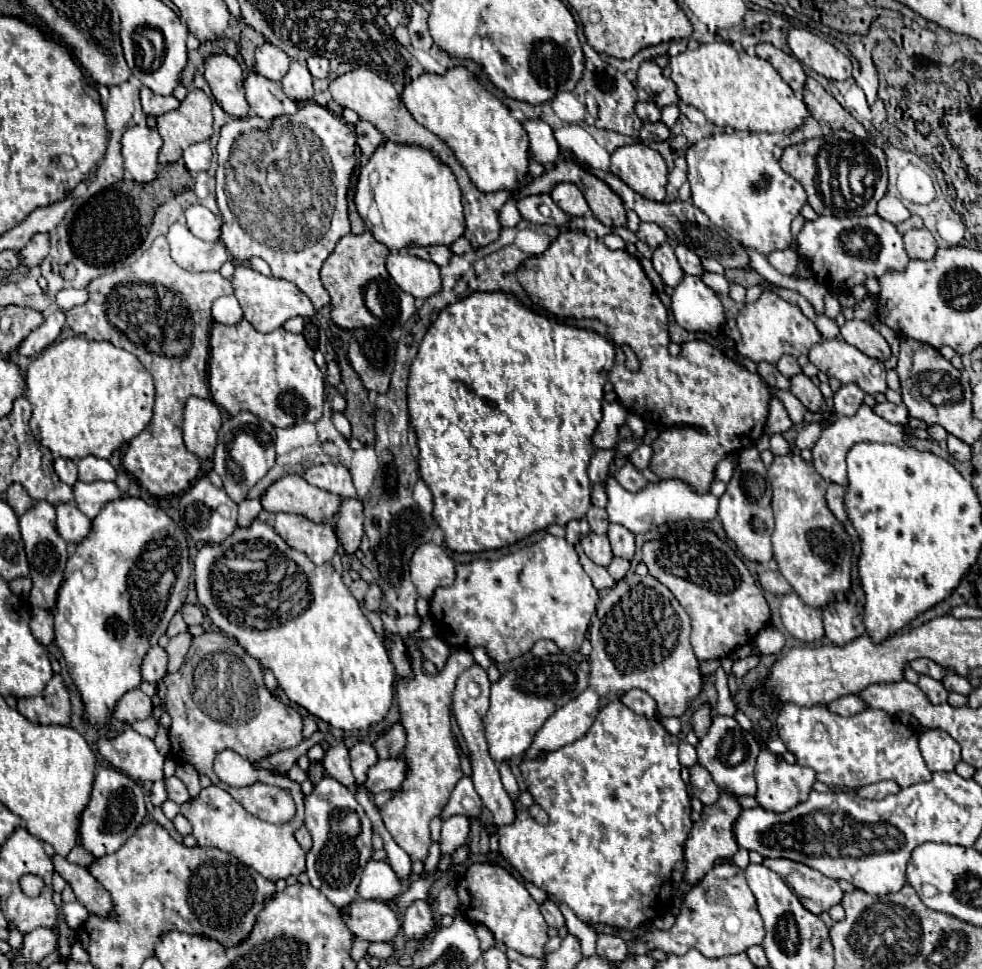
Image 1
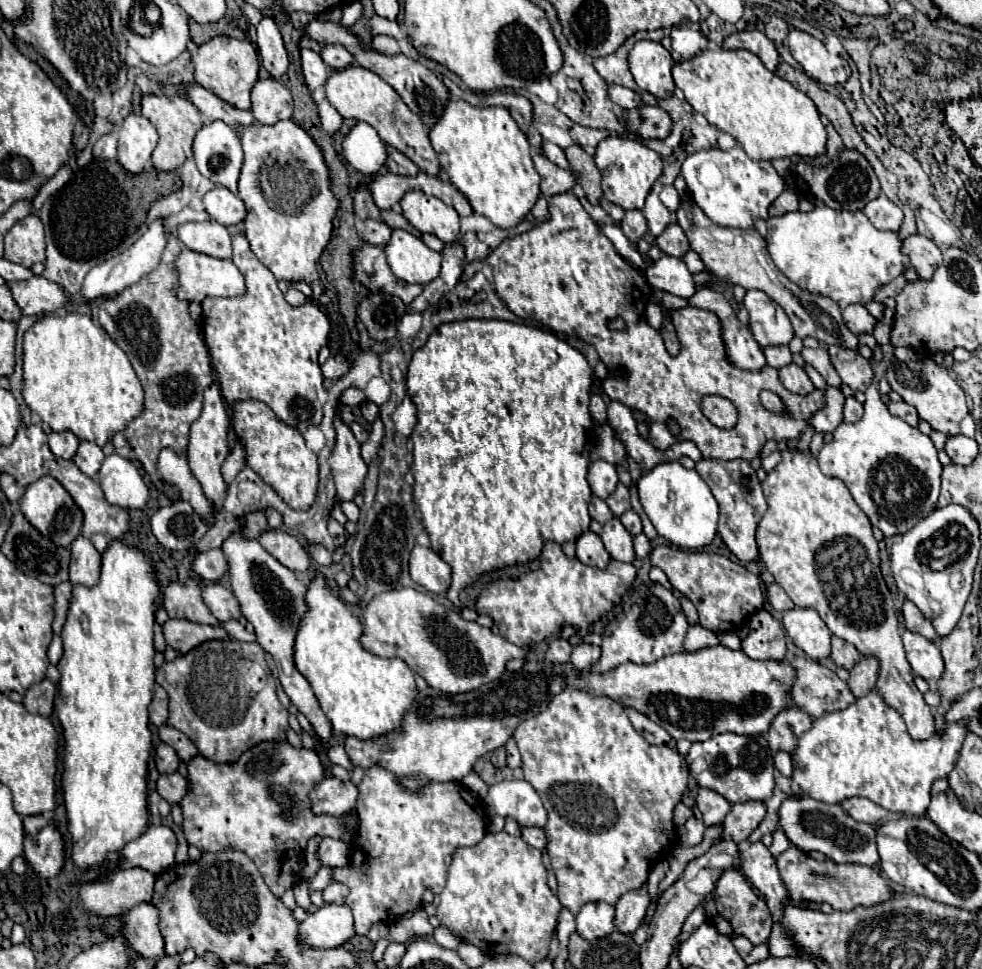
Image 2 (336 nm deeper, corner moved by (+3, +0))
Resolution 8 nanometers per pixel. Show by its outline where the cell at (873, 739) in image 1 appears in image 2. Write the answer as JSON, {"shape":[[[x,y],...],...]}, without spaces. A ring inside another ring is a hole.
{"shape":[[[874,688],[846,710],[826,714],[824,718],[816,718],[812,722],[812,728],[798,738],[796,750],[792,752],[792,780],[800,786],[802,794],[808,794],[820,802],[838,804],[852,796],[864,796],[888,810],[887,820],[896,820],[905,815],[922,816],[930,802],[930,788],[934,780],[948,776],[952,766],[956,766],[964,736],[966,722],[958,722],[948,726],[944,734],[934,734],[930,740],[912,740],[904,726],[904,718],[900,718],[900,714],[896,714],[896,710],[892,710],[892,706],[888,706]]]}

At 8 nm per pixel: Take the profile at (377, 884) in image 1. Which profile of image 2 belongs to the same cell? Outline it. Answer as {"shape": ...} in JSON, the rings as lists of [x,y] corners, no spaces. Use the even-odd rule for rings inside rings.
{"shape":[[[332,882],[326,890],[324,890],[324,902],[334,902],[334,904],[342,904],[348,896],[348,886],[344,886],[342,882]]]}

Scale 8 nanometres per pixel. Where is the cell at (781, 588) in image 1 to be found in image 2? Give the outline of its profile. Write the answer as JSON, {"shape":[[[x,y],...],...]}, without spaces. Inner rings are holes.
{"shape":[[[772,582],[772,584],[768,586],[766,596],[768,596],[768,602],[772,604],[772,608],[778,610],[778,612],[786,612],[786,610],[794,608],[794,602],[788,598],[788,594],[784,592],[784,588],[778,586],[776,582]]]}

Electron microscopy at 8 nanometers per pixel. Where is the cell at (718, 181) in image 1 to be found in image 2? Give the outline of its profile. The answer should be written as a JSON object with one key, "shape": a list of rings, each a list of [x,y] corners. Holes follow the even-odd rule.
{"shape":[[[734,146],[730,150],[700,150],[690,154],[682,162],[682,178],[686,180],[688,192],[696,206],[718,226],[728,226],[728,228],[740,228],[740,230],[750,230],[756,224],[756,218],[768,220],[768,208],[774,204],[774,200],[784,192],[784,180],[782,176],[774,170],[774,166],[768,160],[750,160],[742,146]]]}

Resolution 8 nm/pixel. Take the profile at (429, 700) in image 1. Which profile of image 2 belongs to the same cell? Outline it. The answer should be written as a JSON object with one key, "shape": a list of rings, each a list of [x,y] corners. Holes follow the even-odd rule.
{"shape":[[[372,766],[366,770],[358,790],[360,796],[356,810],[360,826],[354,846],[360,852],[353,851],[352,862],[348,866],[336,868],[332,880],[350,886],[346,904],[354,914],[356,934],[368,934],[374,922],[390,924],[398,916],[420,908],[426,888],[430,888],[434,894],[440,894],[448,876],[448,866],[452,864],[452,854],[460,846],[474,846],[484,838],[488,816],[484,818],[482,804],[474,802],[460,782],[428,782],[420,786],[420,790],[408,790],[400,784],[400,778],[396,774],[380,766]]]}

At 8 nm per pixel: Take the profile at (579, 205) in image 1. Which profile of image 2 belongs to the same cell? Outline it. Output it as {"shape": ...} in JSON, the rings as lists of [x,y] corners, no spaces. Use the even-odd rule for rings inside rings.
{"shape":[[[534,150],[534,168],[538,170],[540,174],[540,188],[542,188],[542,194],[546,198],[552,198],[556,194],[562,194],[562,192],[570,192],[574,186],[576,186],[576,176],[572,174],[572,170],[562,170],[558,168],[556,164],[552,164],[542,152]]]}

